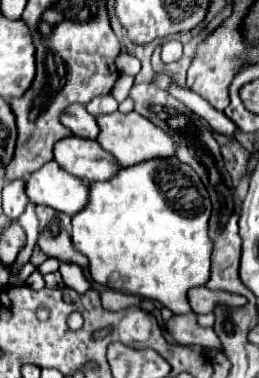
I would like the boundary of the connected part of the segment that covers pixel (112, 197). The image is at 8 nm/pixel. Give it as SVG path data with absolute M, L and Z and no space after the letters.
M178 158L122 168L112 180L90 186L86 210L72 218L72 242L88 258L94 282L158 300L174 314L190 312L188 290L210 280L210 198L198 174Z

